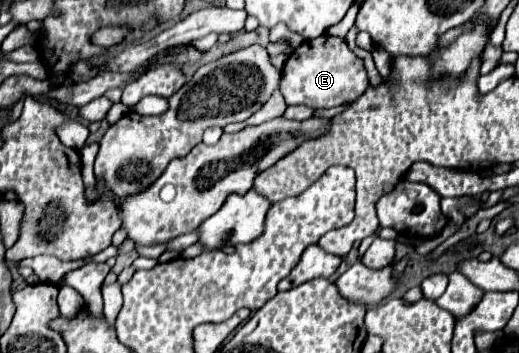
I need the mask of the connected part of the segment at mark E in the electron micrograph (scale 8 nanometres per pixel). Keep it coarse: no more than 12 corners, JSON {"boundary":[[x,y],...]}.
{"boundary":[[345,39],[301,43],[283,65],[287,105],[329,109],[369,87]]}

